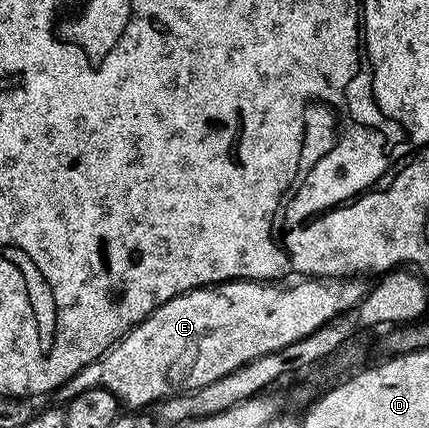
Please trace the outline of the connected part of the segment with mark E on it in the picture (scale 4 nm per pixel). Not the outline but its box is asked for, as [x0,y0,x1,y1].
[54,277,366,408]

